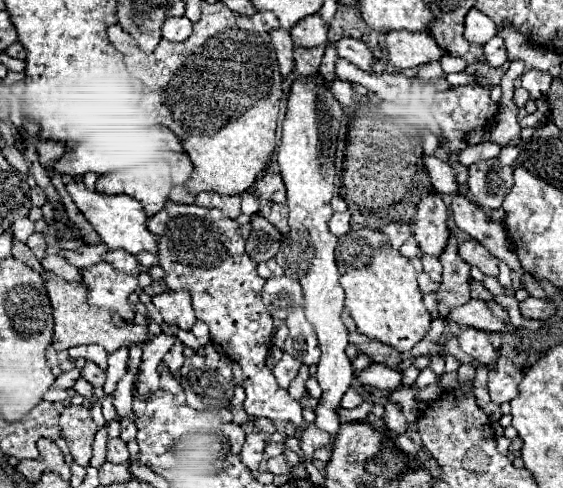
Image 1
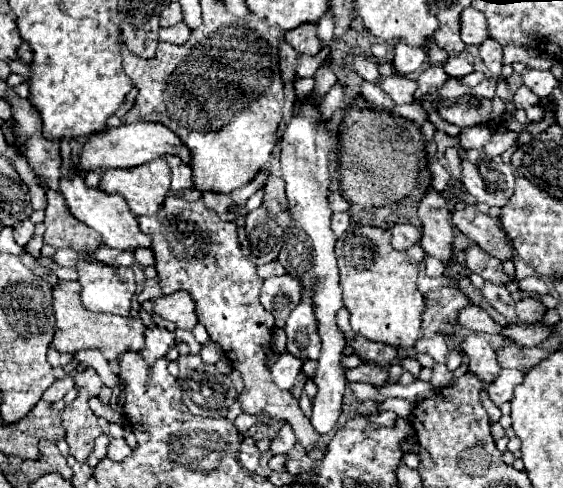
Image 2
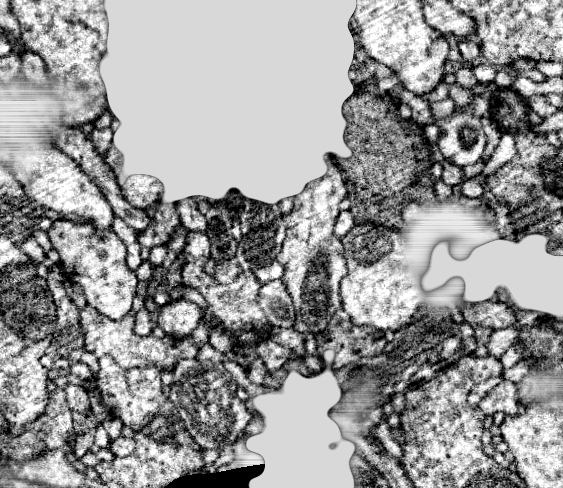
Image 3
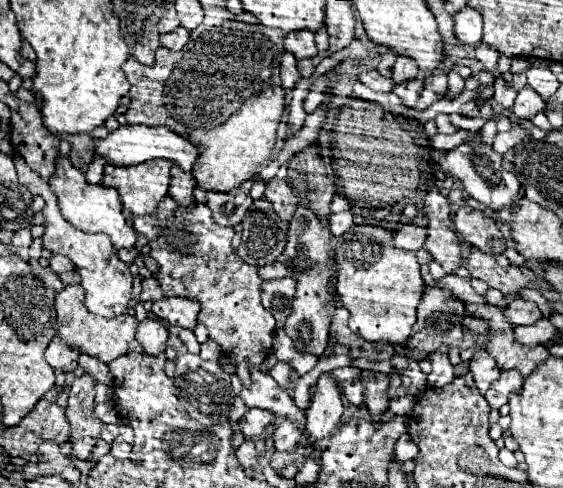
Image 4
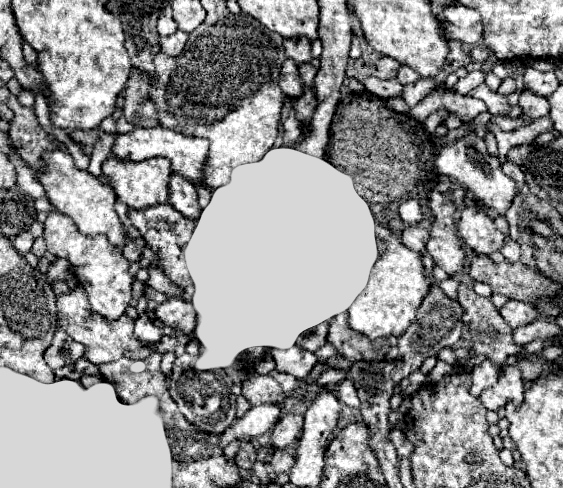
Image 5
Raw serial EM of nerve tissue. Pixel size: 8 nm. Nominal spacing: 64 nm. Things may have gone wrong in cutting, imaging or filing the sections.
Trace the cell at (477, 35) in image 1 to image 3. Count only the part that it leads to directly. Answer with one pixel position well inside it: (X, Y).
(438, 12)

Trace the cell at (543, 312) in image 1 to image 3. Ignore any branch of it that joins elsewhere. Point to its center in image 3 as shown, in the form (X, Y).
(481, 313)

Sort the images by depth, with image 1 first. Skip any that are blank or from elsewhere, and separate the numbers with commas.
1, 2, 4, 5, 3

